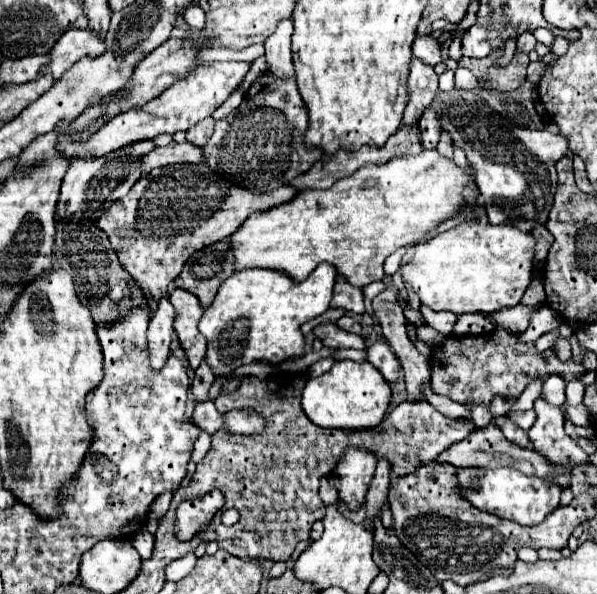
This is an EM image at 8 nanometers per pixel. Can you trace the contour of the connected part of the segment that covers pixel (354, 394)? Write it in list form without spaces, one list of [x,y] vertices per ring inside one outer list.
[[[340,360],[322,376],[310,378],[302,390],[302,408],[304,408],[306,416],[320,428],[354,428],[354,430],[358,430],[358,428],[378,426],[378,422],[382,422],[382,418],[386,414],[388,404],[390,404],[390,386],[382,378],[382,374],[368,362],[358,364],[354,360]]]

